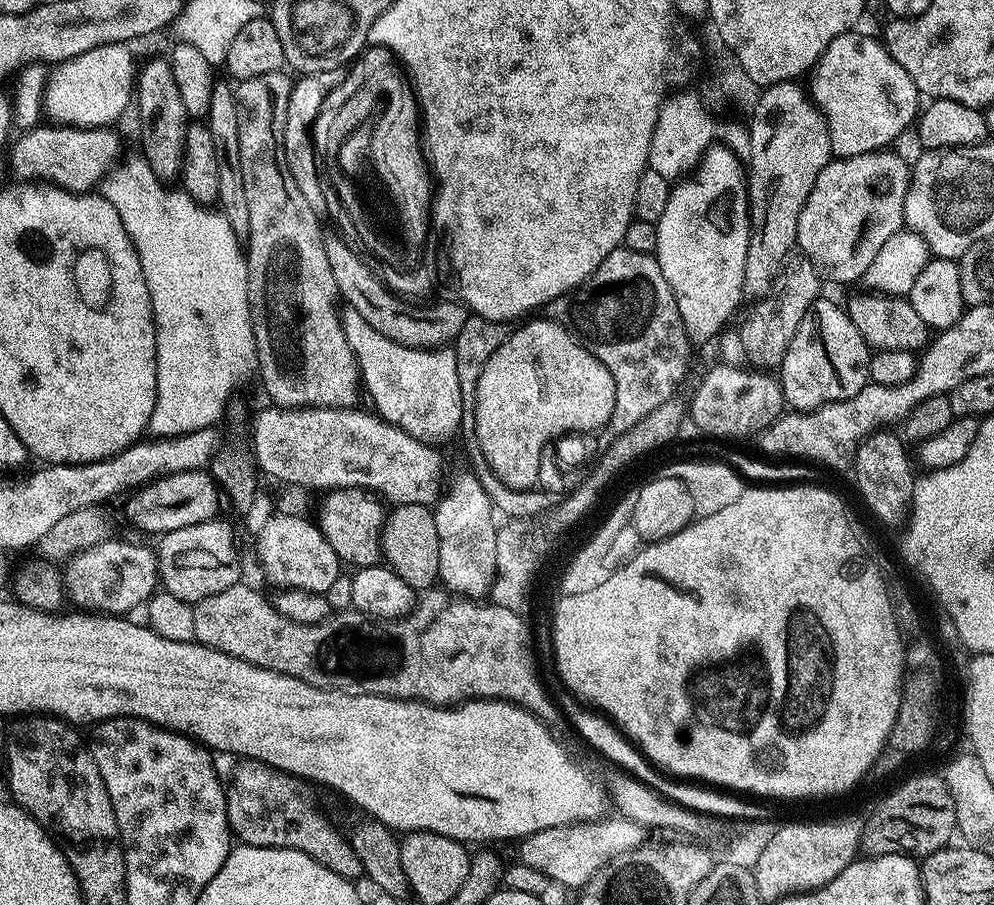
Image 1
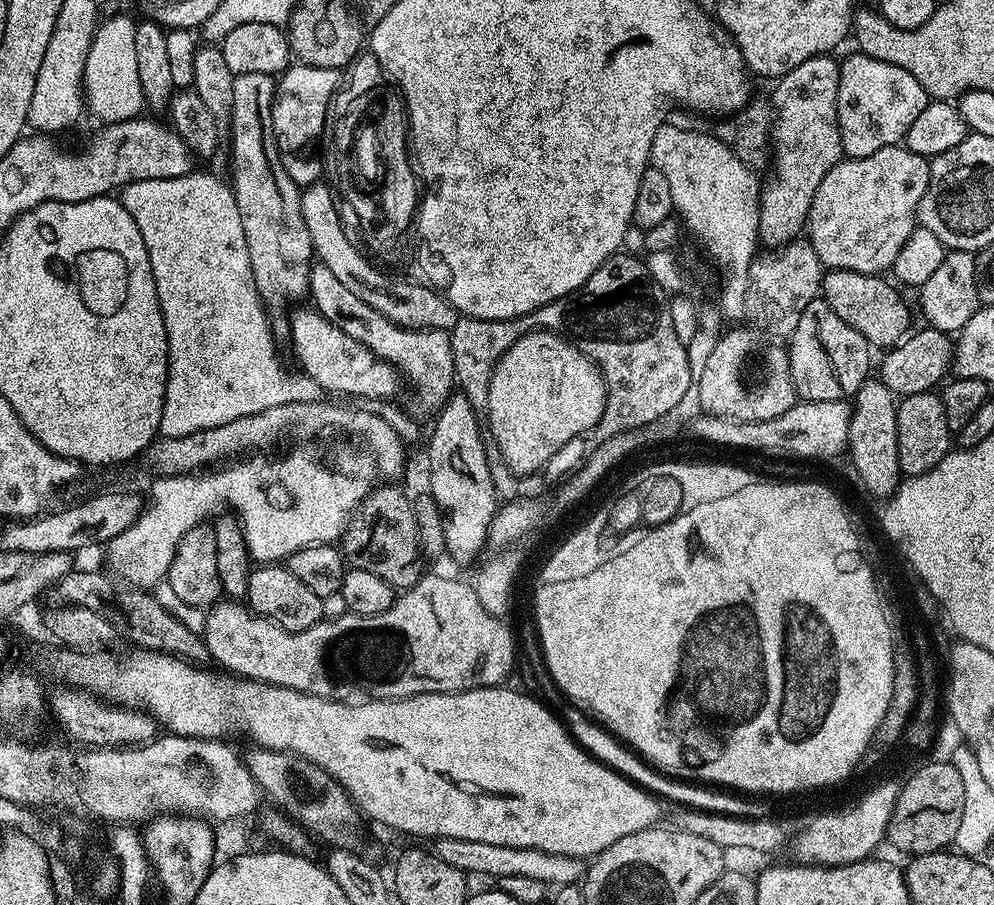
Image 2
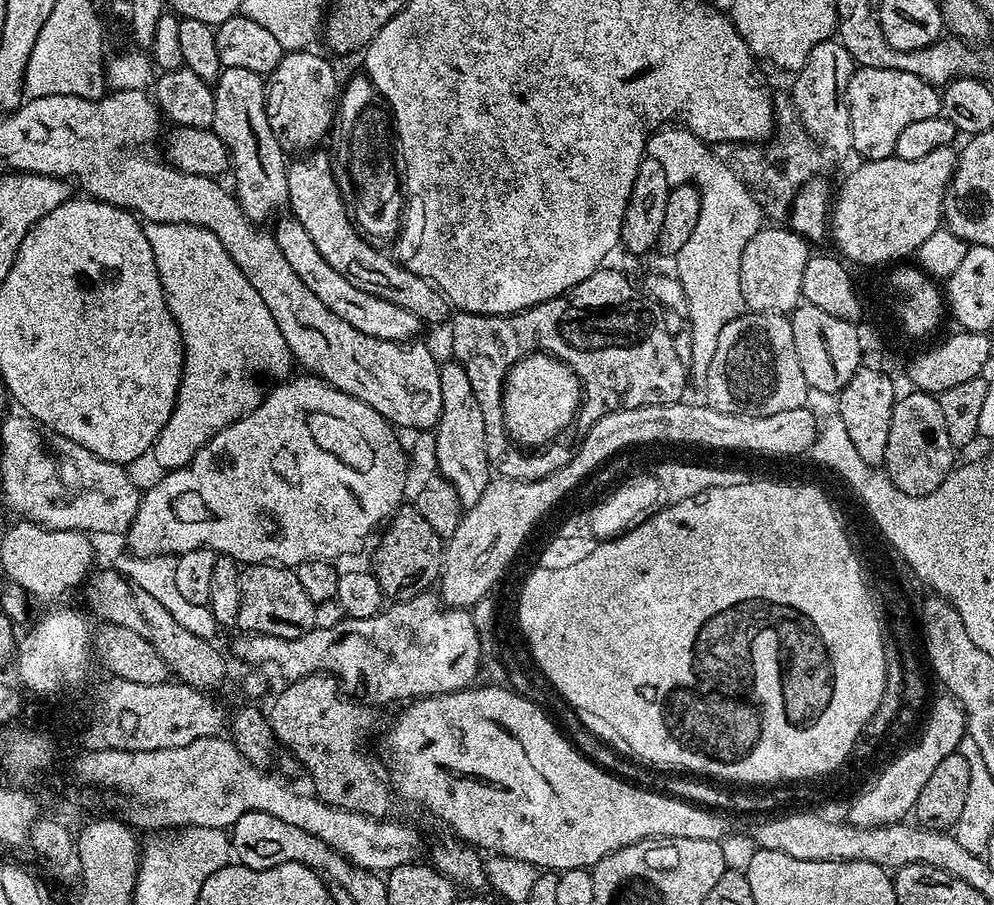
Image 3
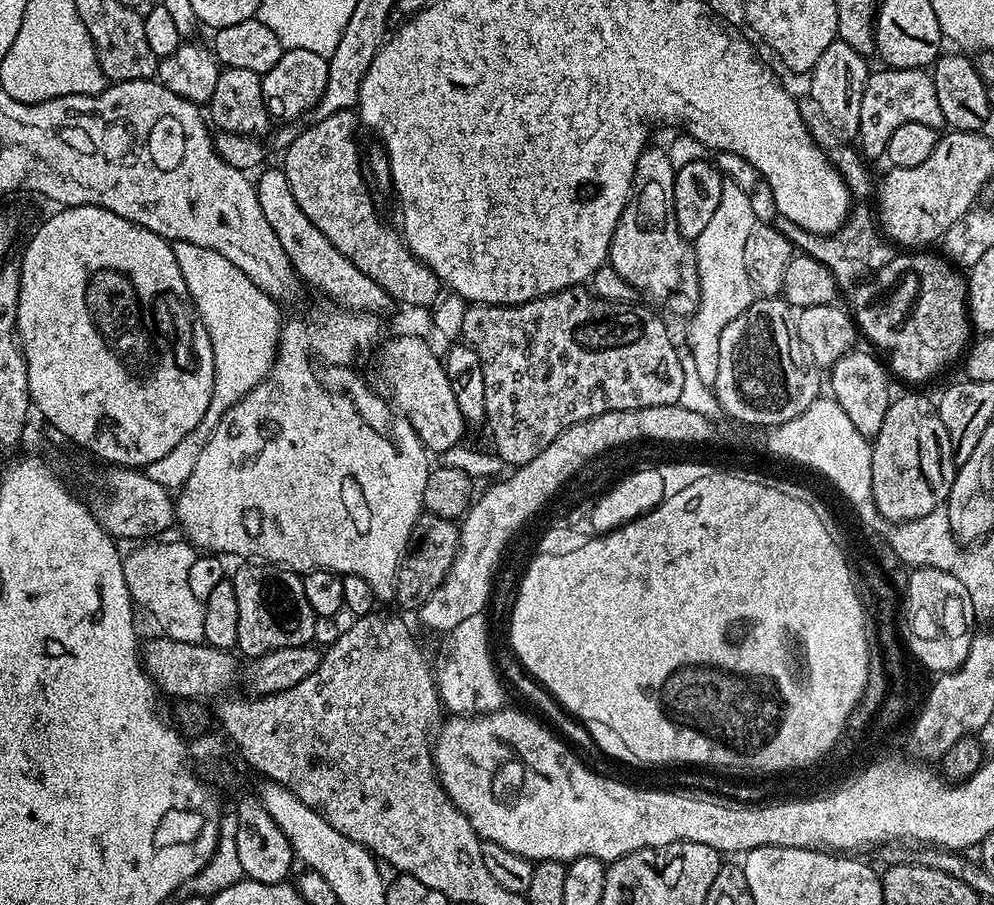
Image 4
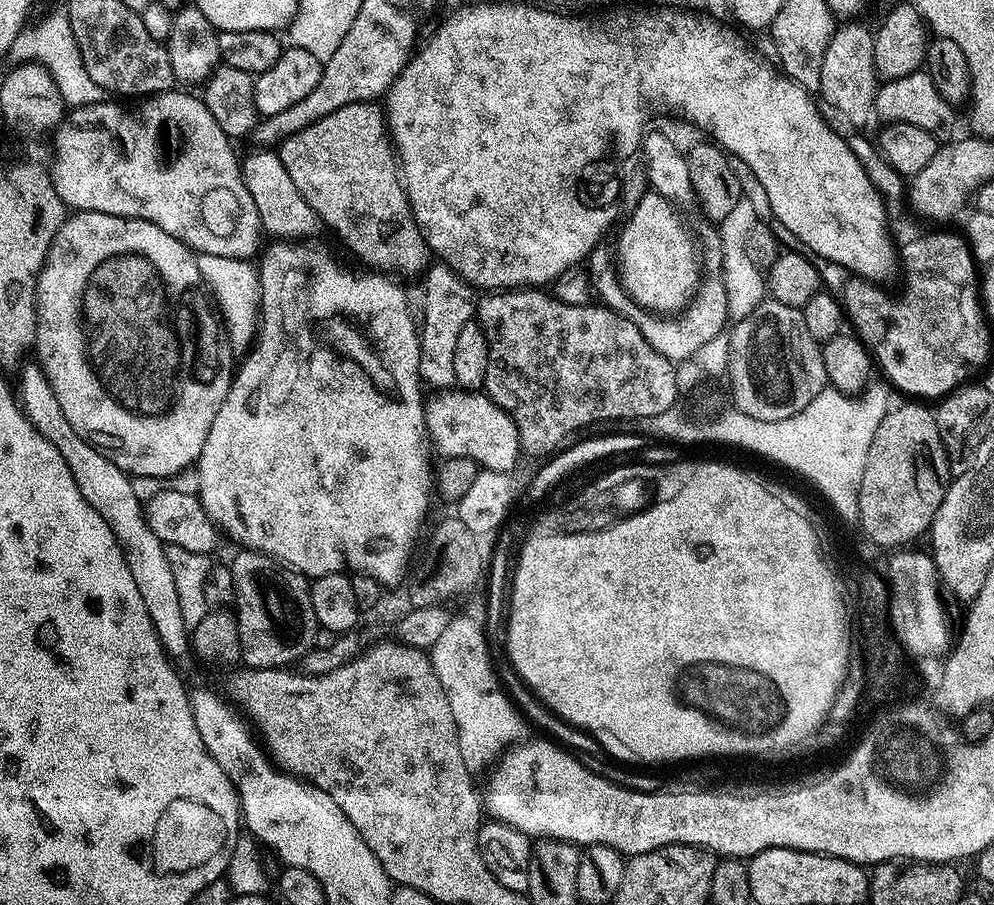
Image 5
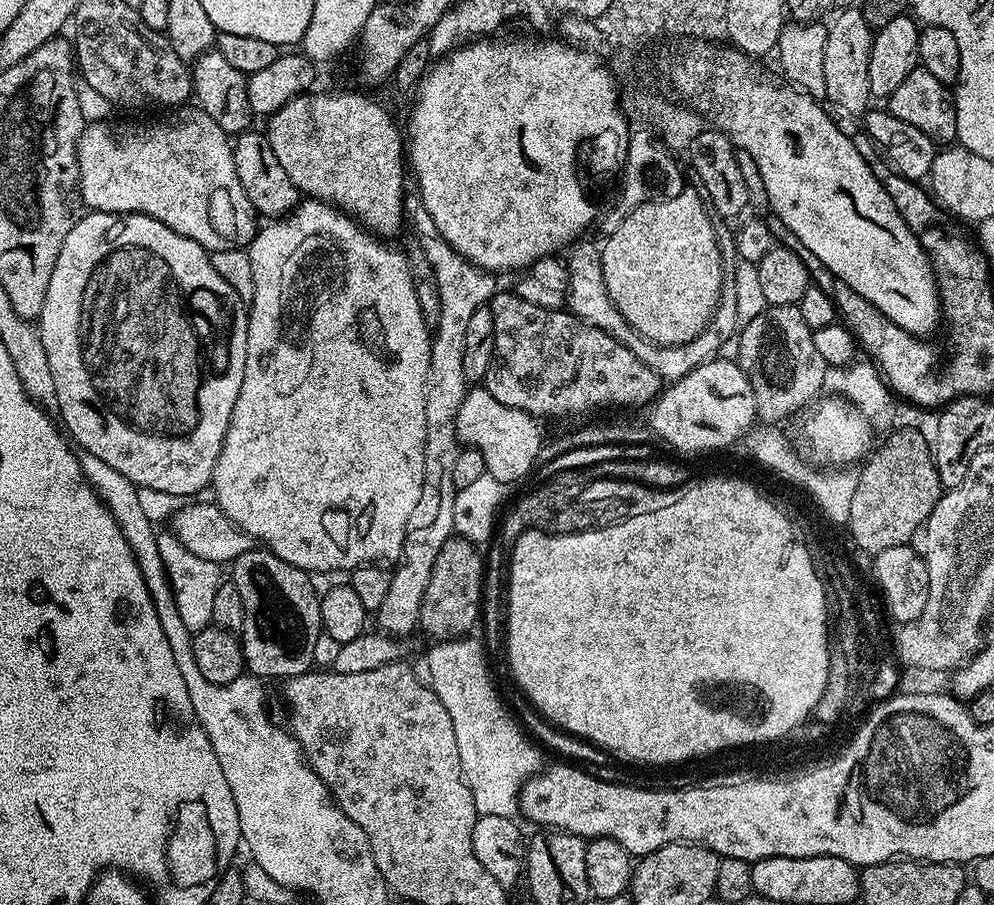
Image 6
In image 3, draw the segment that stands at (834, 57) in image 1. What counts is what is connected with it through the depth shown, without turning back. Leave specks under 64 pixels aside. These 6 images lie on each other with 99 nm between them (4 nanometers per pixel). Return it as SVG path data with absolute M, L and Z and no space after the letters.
M857 67L848 83L848 109L852 152L864 160L881 160L893 155L898 137L910 122L941 115L942 96L933 85L902 70Z

